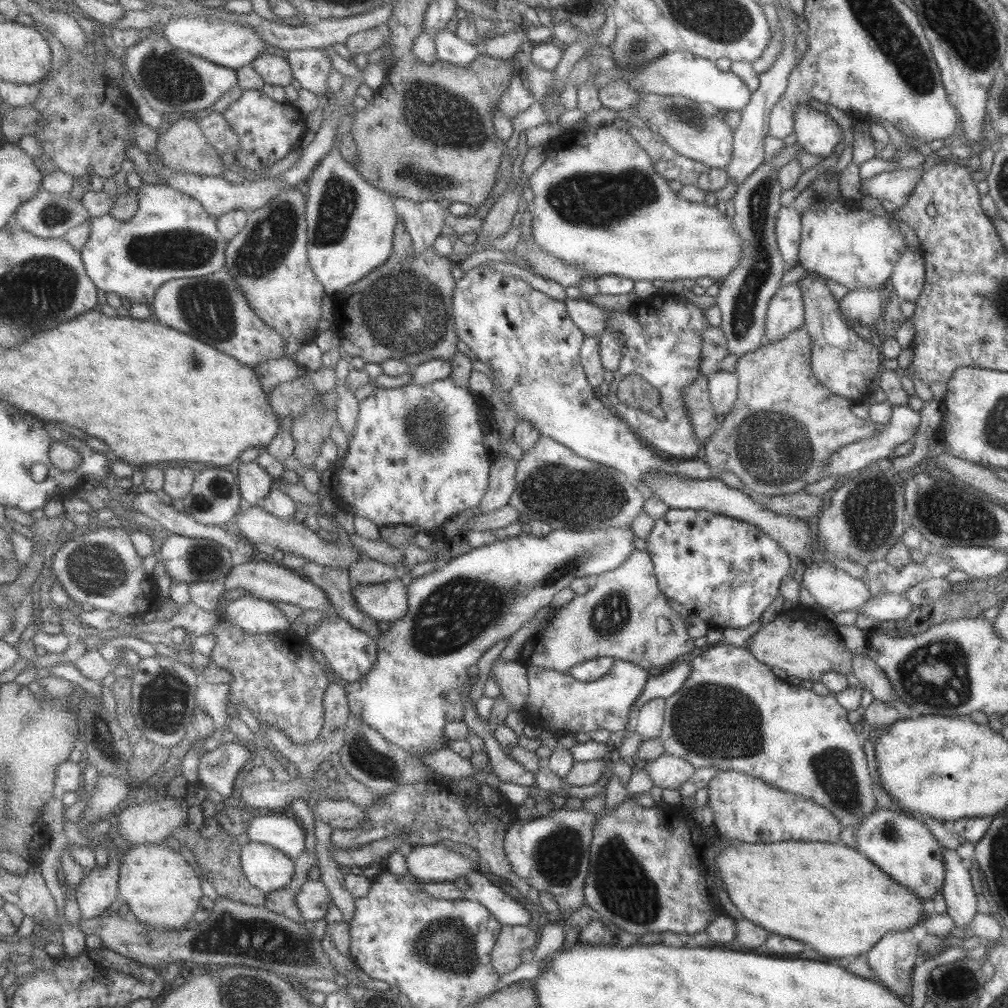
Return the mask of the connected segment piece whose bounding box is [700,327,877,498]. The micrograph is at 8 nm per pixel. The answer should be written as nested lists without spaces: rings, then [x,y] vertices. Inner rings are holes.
[[[802,327],[739,356],[734,372],[737,376],[737,398],[719,428],[702,442],[700,457],[709,465],[711,478],[719,478],[721,471],[733,472],[747,491],[762,498],[794,493],[821,479],[823,466],[831,453],[846,444],[869,440],[875,435],[874,423],[849,411],[852,405],[849,399],[833,394],[813,376],[810,356],[811,340]]]

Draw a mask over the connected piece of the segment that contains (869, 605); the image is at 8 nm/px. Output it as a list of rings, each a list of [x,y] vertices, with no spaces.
[[[887,594],[880,597],[870,596],[855,612],[879,621],[897,620],[907,616],[913,607],[903,594]]]

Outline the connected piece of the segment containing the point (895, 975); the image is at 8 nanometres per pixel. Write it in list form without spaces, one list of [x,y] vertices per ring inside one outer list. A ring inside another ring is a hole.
[[[910,929],[902,932],[890,931],[881,936],[866,953],[867,964],[875,974],[874,981],[883,984],[897,998],[910,994],[910,974],[919,961],[918,952],[918,942],[913,938]]]

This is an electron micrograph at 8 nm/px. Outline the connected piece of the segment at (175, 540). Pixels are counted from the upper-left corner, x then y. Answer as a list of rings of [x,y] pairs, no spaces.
[[[170,533],[160,548],[160,558],[167,574],[175,582],[187,585],[205,580],[226,579],[235,566],[233,555],[225,545],[205,538],[191,538]]]

